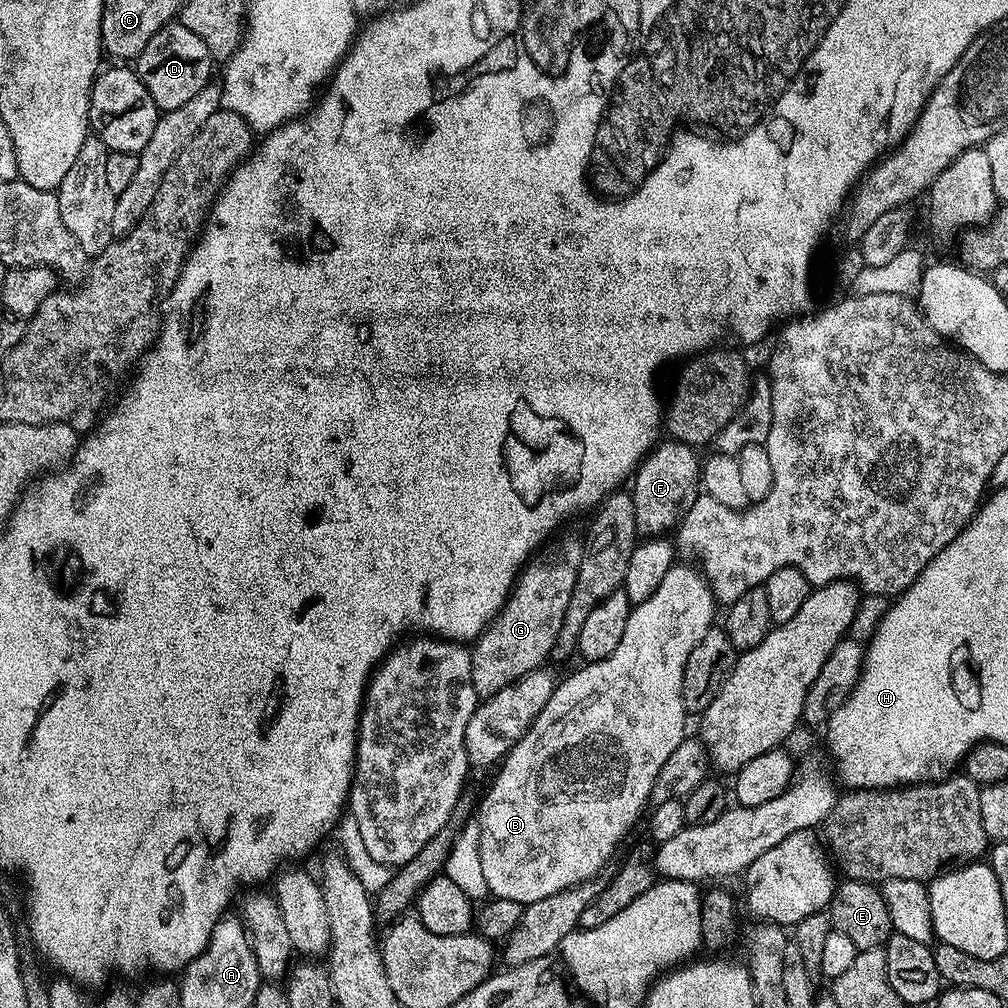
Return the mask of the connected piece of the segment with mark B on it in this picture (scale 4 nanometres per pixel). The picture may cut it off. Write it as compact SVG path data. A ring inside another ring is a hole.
M683 562L673 564L670 570L666 570L666 578L662 578L662 583L658 585L658 590L646 598L646 602L635 605L626 618L626 630L622 634L622 642L618 642L618 647L610 658L605 660L593 660L585 663L584 668L569 674L565 680L561 679L556 685L554 694L550 696L550 702L538 714L538 718L529 726L527 734L510 749L499 765L500 773L496 776L496 781L488 788L488 793L484 796L484 801L478 804L478 823L480 825L480 853L482 854L482 874L486 877L486 886L489 893L495 898L506 898L510 902L519 904L533 904L542 898L550 898L567 888L573 888L576 884L583 884L585 880L590 880L601 875L600 867L611 858L616 852L616 847L624 840L624 835L635 826L645 815L649 807L654 782L658 778L658 770L666 763L666 758L670 758L670 753L686 738L684 732L684 699L682 698L682 678L686 670L686 662L690 654L694 654L694 646L702 642L702 638L707 632L713 631L712 619L716 616L718 601L712 594L712 587L708 584L708 579L704 577L699 567Z

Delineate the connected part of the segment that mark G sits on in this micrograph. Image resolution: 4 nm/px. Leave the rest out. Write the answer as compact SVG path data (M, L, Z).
M559 536L549 539L525 563L516 583L512 585L507 602L500 605L500 613L471 645L470 678L477 697L498 694L498 690L510 686L535 668L545 667L551 657L578 579L579 563L582 562L586 545L583 539L580 541L576 536Z

